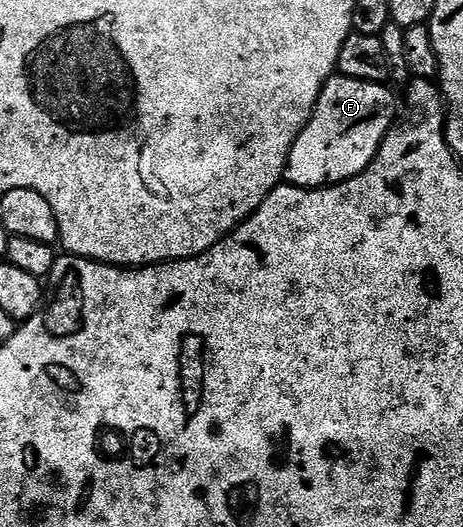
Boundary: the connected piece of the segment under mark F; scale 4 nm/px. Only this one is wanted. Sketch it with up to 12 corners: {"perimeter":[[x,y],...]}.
{"perimeter":[[337,73],[286,162],[291,187],[359,175],[396,126],[385,83]]}

